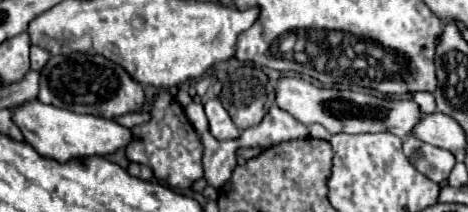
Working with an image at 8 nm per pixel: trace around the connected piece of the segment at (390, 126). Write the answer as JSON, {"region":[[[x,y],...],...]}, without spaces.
{"region":[[[281,78],[277,82],[277,106],[297,118],[301,124],[323,124],[331,134],[359,134],[359,132],[391,132],[405,138],[413,132],[413,126],[423,118],[423,112],[411,98],[379,98],[373,94],[319,88],[303,78]]]}

